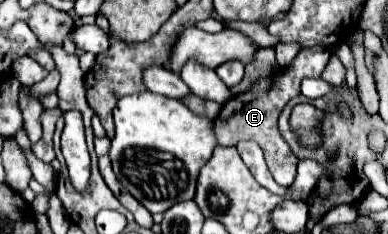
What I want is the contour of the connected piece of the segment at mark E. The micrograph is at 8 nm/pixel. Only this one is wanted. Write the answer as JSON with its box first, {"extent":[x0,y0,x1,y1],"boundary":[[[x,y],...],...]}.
{"extent":[215,46,331,186],"boundary":[[[315,46],[315,48],[303,48],[293,62],[277,72],[277,76],[273,78],[265,78],[259,80],[249,92],[245,94],[237,94],[233,96],[219,112],[219,116],[215,118],[215,136],[217,142],[221,146],[237,146],[237,142],[241,140],[253,140],[261,146],[261,150],[265,152],[265,160],[269,164],[269,170],[275,178],[277,184],[281,186],[291,186],[297,174],[297,156],[291,152],[291,148],[287,146],[287,142],[281,138],[279,128],[277,128],[277,118],[283,110],[283,106],[295,98],[299,94],[299,84],[303,78],[319,78],[323,68],[327,66],[331,58],[331,48],[327,46]]]}

